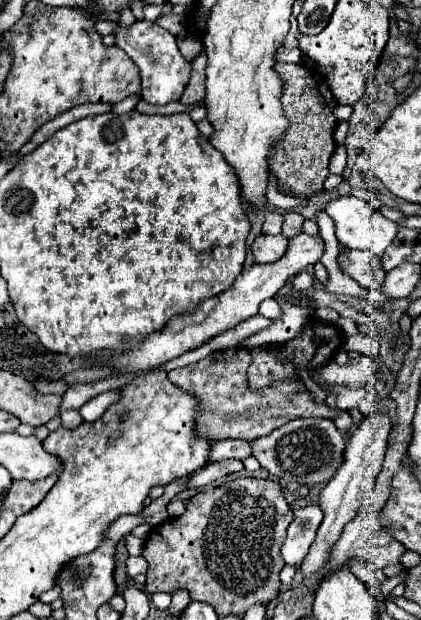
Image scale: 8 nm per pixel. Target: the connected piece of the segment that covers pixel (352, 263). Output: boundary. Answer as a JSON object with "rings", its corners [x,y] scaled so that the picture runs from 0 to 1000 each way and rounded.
{"rings":[[[827,402],[822,411],[827,411],[822,424],[803,424],[803,431],[817,444],[836,447],[841,453],[865,460],[869,466],[888,466],[888,463],[907,460],[917,440],[907,437],[903,427],[893,427],[888,415],[874,405]]]}

